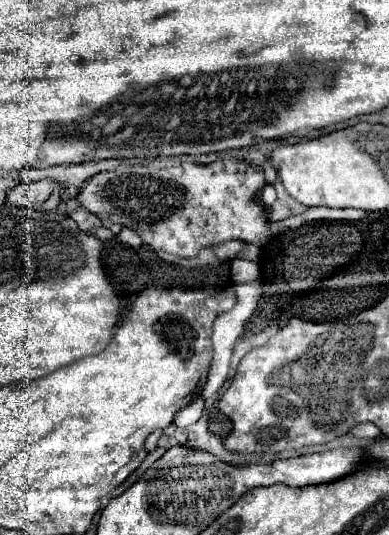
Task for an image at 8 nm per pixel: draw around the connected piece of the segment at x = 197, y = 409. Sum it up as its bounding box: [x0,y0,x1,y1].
[175,397,203,427]

